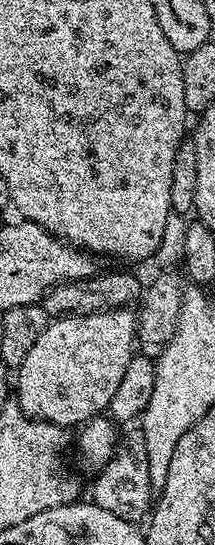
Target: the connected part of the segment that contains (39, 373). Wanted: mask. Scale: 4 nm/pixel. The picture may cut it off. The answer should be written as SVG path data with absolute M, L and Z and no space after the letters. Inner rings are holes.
M129 308L51 320L40 339L36 339L32 351L24 355L24 363L17 366L18 406L35 421L47 421L63 427L81 427L94 417L105 414L112 403L112 395L116 395L116 387L124 376L128 363L136 356L137 332L138 322Z

